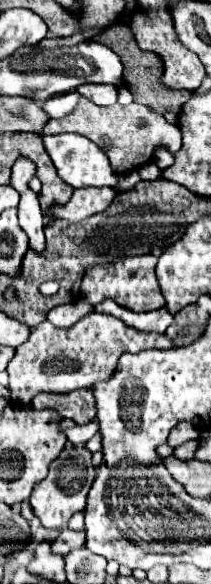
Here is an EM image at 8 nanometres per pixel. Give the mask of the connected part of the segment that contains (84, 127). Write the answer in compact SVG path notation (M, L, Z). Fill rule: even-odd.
M82 96L78 106L66 118L50 120L44 128L44 134L62 134L62 132L74 132L90 138L108 156L110 166L112 170L116 170L116 174L136 170L138 166L150 162L156 146L164 144L170 152L178 152L182 146L182 134L176 124L166 122L162 114L136 102L130 106L120 106L118 102L112 106L96 106L94 102ZM140 122L146 122L146 126L140 126Z

